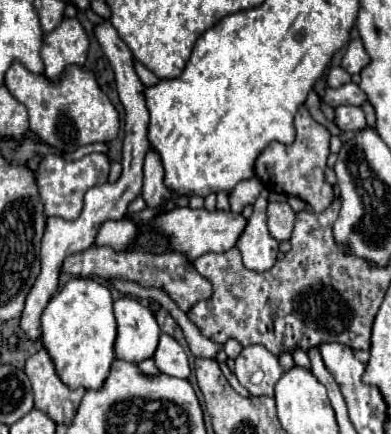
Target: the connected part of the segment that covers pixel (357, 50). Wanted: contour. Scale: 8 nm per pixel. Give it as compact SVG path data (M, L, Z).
M353 39L353 41L349 41L347 51L345 51L343 59L341 59L341 67L353 75L353 73L359 73L365 65L369 65L369 61L371 59L369 59L361 39Z

